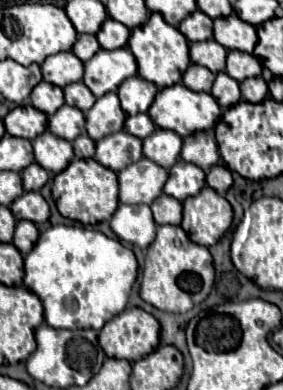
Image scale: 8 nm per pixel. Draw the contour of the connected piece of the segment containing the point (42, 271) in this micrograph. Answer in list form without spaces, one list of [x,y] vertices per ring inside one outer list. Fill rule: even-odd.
[[[54,225],[40,235],[34,249],[24,257],[24,271],[24,285],[40,297],[50,327],[98,331],[124,311],[138,275],[138,261],[128,247],[100,231]]]

